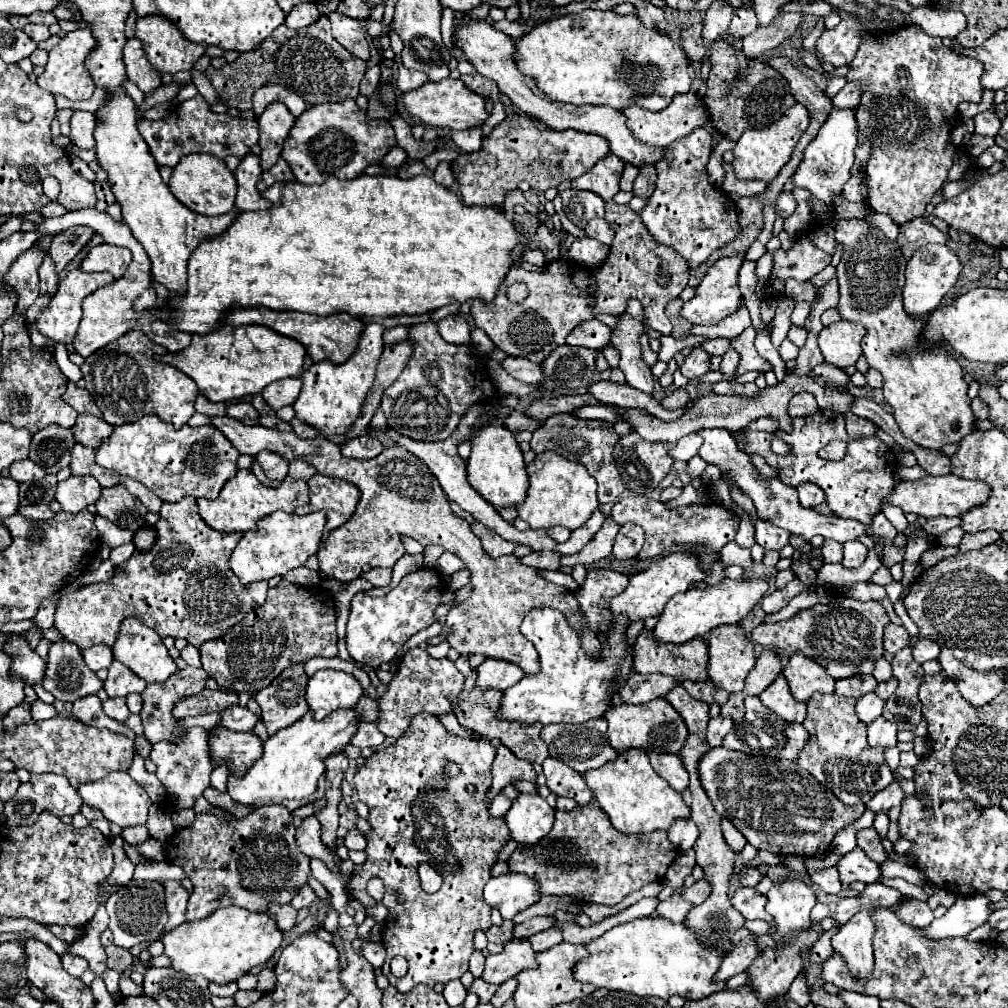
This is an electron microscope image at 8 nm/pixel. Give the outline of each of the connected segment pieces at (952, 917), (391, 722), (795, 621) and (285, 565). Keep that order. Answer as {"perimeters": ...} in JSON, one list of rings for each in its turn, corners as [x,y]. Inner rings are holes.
{"perimeters":[[[[982,894],[972,896],[960,896],[944,916],[934,918],[930,926],[922,930],[922,934],[930,940],[942,940],[942,938],[956,938],[966,936],[974,928],[982,926],[986,918],[990,916],[990,900]]],[[[410,648],[400,660],[398,674],[390,682],[386,694],[378,698],[376,726],[384,736],[400,738],[418,712],[430,712],[436,716],[452,714],[454,702],[450,698],[458,696],[462,692],[462,686],[464,686],[464,676],[458,672],[452,660],[448,658],[436,660],[422,648]]],[[[838,596],[828,604],[816,604],[808,610],[802,610],[790,620],[760,624],[750,632],[750,640],[762,648],[784,652],[788,656],[802,652],[818,662],[834,680],[840,680],[874,672],[876,662],[884,654],[882,638],[886,624],[890,624],[890,618],[878,600],[860,602],[850,596]]],[[[274,512],[256,522],[256,528],[246,532],[234,552],[228,558],[230,570],[240,578],[244,586],[260,580],[270,580],[272,576],[284,576],[288,570],[304,566],[304,562],[318,552],[322,532],[326,524],[326,512],[314,512],[306,516]]]]}

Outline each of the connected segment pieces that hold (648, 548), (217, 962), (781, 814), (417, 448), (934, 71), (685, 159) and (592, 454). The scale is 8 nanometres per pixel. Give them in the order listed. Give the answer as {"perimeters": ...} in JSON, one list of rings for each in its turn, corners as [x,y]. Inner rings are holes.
{"perimeters":[[[[628,494],[628,496],[622,496],[614,504],[610,516],[616,524],[634,522],[644,528],[646,542],[638,554],[638,560],[642,560],[642,562],[662,558],[664,554],[670,552],[670,548],[676,548],[676,546],[682,546],[682,548],[702,546],[706,550],[720,552],[724,548],[724,544],[734,540],[734,536],[738,532],[738,516],[716,502],[714,504],[690,504],[690,506],[670,510],[662,502],[648,500],[644,496],[636,496],[636,494]]],[[[218,908],[210,918],[184,922],[162,936],[164,954],[170,958],[170,968],[186,976],[204,976],[208,982],[236,982],[254,966],[262,966],[282,942],[282,932],[270,916],[258,916],[244,908]]],[[[718,746],[700,758],[698,776],[706,796],[722,818],[728,818],[754,848],[780,856],[792,854],[804,858],[824,854],[834,834],[866,810],[862,802],[854,806],[842,804],[810,772],[798,770],[796,762],[764,754],[744,754]],[[808,818],[814,818],[818,826],[812,820],[808,824]]],[[[474,402],[474,404],[468,408],[468,412],[462,416],[462,420],[460,420],[458,428],[452,432],[452,436],[446,438],[446,440],[440,440],[440,442],[418,442],[418,440],[410,440],[410,438],[406,438],[406,436],[400,436],[400,434],[394,432],[394,430],[388,430],[388,436],[390,436],[396,444],[400,444],[402,448],[406,448],[408,452],[412,452],[414,456],[418,456],[418,458],[430,468],[430,472],[438,478],[438,482],[440,482],[442,490],[446,492],[448,500],[454,500],[462,510],[466,510],[468,514],[472,514],[474,520],[478,520],[480,524],[484,524],[484,526],[490,528],[490,530],[496,530],[502,538],[506,538],[506,540],[510,540],[510,542],[524,544],[524,546],[528,546],[528,548],[532,548],[532,550],[554,550],[554,548],[556,548],[556,542],[554,542],[546,532],[542,532],[542,530],[524,530],[524,532],[516,530],[510,522],[502,520],[502,516],[498,514],[498,510],[496,510],[488,500],[484,500],[474,488],[470,488],[470,484],[468,484],[468,480],[466,480],[466,462],[458,456],[456,448],[458,448],[460,442],[466,442],[466,440],[470,438],[470,434],[472,434],[472,432],[470,432],[472,424],[474,424],[474,422],[478,420],[478,416],[480,416],[482,412],[486,412],[486,410],[488,410],[488,402]]],[[[904,26],[898,30],[862,34],[856,58],[848,68],[846,80],[858,82],[862,88],[862,100],[856,108],[858,144],[870,144],[872,150],[866,164],[866,204],[870,210],[890,216],[896,224],[904,224],[924,214],[932,194],[940,190],[948,170],[954,166],[958,146],[952,142],[950,134],[954,130],[956,118],[960,116],[958,104],[980,102],[982,64],[978,64],[974,58],[958,56],[944,46],[942,38],[928,36],[918,26]]],[[[694,128],[688,136],[664,148],[664,152],[664,158],[654,164],[658,172],[656,188],[642,208],[640,218],[654,242],[674,248],[688,262],[688,268],[694,270],[706,262],[714,250],[740,236],[738,210],[730,200],[728,212],[728,194],[708,182],[706,164],[712,152],[712,136],[704,132],[704,128]]],[[[556,414],[556,416],[550,416],[534,432],[530,446],[536,454],[552,450],[552,452],[562,454],[564,458],[570,458],[574,462],[584,464],[588,468],[588,472],[598,482],[598,502],[606,504],[606,502],[616,502],[624,490],[622,478],[620,478],[616,464],[614,464],[614,458],[612,458],[612,450],[614,450],[616,440],[618,440],[618,434],[612,430],[612,424],[606,424],[604,420],[580,420],[570,414]]]]}

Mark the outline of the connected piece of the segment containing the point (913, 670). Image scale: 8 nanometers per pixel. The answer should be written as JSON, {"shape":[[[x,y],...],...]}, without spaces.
{"shape":[[[904,648],[894,654],[892,674],[898,678],[898,690],[892,700],[886,702],[882,716],[896,722],[898,730],[914,730],[922,718],[922,704],[918,698],[918,688],[924,678],[922,666],[912,658],[912,648]]]}

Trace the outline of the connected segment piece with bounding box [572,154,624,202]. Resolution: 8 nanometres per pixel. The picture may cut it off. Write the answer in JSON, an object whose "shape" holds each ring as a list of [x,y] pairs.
{"shape":[[[606,154],[590,168],[590,172],[586,172],[586,176],[574,178],[572,188],[590,190],[608,202],[618,192],[618,180],[622,176],[622,170],[624,170],[624,162],[614,154]]]}

